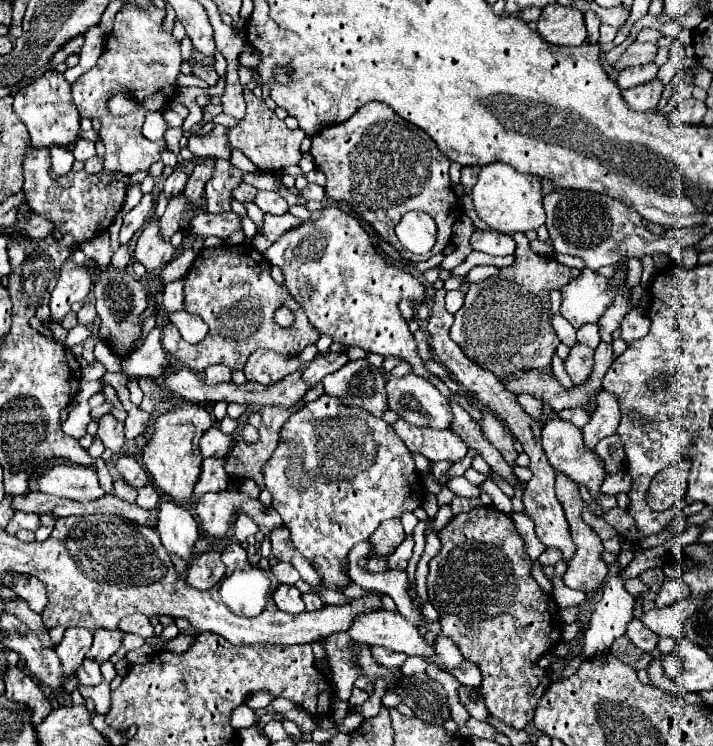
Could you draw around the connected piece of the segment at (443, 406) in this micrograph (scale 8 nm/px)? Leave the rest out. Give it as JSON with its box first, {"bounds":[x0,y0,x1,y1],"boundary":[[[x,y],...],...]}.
{"bounds":[386,373,452,429],"boundary":[[[410,373],[404,377],[390,375],[386,379],[388,405],[402,419],[416,427],[448,429],[452,423],[452,409],[448,399],[422,377]]]}

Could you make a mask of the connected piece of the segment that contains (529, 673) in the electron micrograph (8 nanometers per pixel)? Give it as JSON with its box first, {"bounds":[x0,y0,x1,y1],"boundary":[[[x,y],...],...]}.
{"bounds":[428,507,564,729],"boundary":[[[476,507],[470,513],[456,515],[438,533],[438,539],[442,547],[438,555],[430,559],[428,595],[440,615],[442,633],[458,645],[464,657],[478,663],[482,671],[480,689],[490,713],[514,729],[524,729],[532,721],[540,697],[552,685],[550,671],[538,667],[538,661],[556,647],[562,637],[564,623],[560,623],[558,605],[534,581],[530,567],[524,565],[524,557],[528,555],[514,521],[496,507]]]}

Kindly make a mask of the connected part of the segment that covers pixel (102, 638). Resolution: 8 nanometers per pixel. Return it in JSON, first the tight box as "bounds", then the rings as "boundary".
{"bounds":[88,629,122,663],"boundary":[[[98,629],[94,633],[94,643],[88,651],[88,657],[98,661],[98,663],[104,663],[108,661],[108,657],[112,653],[116,653],[122,645],[122,629]]]}

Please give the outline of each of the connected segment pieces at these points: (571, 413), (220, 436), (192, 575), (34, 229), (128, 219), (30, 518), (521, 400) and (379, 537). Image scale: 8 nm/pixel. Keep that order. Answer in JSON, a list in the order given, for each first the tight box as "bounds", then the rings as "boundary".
[{"bounds":[558,409,590,429],"boundary":[[[562,409],[558,415],[560,415],[560,419],[570,421],[572,425],[576,425],[580,429],[590,421],[590,415],[586,411],[582,411],[582,409]]]},{"bounds":[200,425,232,457],"boundary":[[[216,425],[210,427],[200,439],[200,449],[204,457],[226,457],[232,445],[232,437],[224,435]]]},{"bounds":[186,551,224,591],"boundary":[[[210,551],[210,553],[204,553],[204,557],[196,559],[196,563],[188,569],[186,583],[194,589],[206,591],[216,583],[220,583],[222,577],[224,577],[224,563],[220,559],[220,553]]]},{"bounds":[18,213,54,241],"boundary":[[[34,213],[30,215],[30,223],[22,217],[22,221],[18,223],[18,227],[22,227],[22,231],[28,233],[30,239],[34,239],[34,241],[40,241],[40,239],[48,237],[52,233],[52,229],[54,229],[54,225],[48,219],[44,219],[40,215],[34,215]]]},{"bounds":[120,193,154,245],"boundary":[[[148,193],[142,197],[142,201],[124,217],[124,225],[120,229],[120,245],[128,245],[132,235],[140,231],[146,223],[146,219],[154,213],[154,197]]]},{"bounds":[6,511,40,535],"boundary":[[[16,511],[14,517],[10,519],[10,523],[6,525],[6,531],[10,535],[16,535],[20,529],[28,529],[28,531],[36,531],[38,529],[38,521],[40,517],[36,513],[24,513],[24,511]]]},{"bounds":[517,394,543,421],"boundary":[[[520,394],[517,396],[517,401],[521,407],[535,420],[541,421],[543,418],[541,401],[528,394]]]},{"bounds":[368,519,406,557],"boundary":[[[388,519],[368,539],[370,545],[372,545],[372,553],[368,557],[386,557],[386,555],[392,555],[396,551],[396,547],[404,539],[406,539],[406,533],[402,529],[400,519]]]}]

